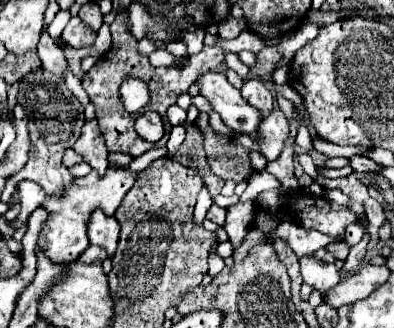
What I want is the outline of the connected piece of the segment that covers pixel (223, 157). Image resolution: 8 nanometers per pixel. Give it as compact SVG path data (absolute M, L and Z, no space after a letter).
M201 113L197 117L195 125L201 129L201 133L205 137L203 147L205 147L207 161L209 161L213 175L217 173L217 177L227 177L227 179L233 179L235 183L239 183L253 173L251 163L249 163L251 149L237 145L231 137L217 135L209 127L209 115L205 115L205 113Z

